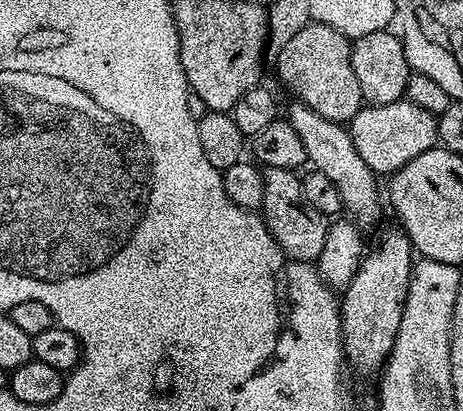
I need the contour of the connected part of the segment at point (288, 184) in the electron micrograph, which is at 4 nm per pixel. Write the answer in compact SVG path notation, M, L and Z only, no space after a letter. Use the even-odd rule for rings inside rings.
M278 168L263 170L264 207L262 216L270 235L279 243L280 249L291 261L317 262L326 241L329 218L320 211L315 211L306 203L301 176L292 169Z

